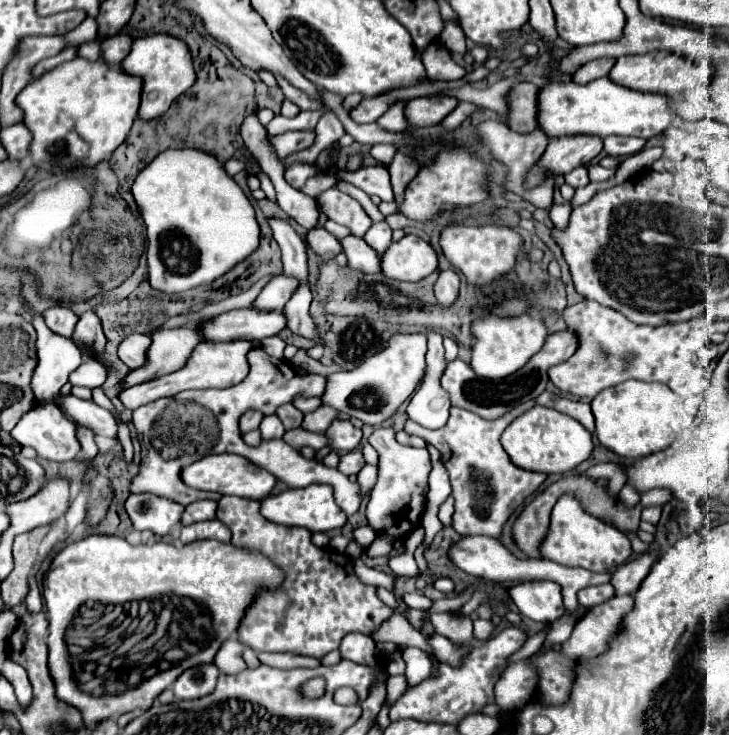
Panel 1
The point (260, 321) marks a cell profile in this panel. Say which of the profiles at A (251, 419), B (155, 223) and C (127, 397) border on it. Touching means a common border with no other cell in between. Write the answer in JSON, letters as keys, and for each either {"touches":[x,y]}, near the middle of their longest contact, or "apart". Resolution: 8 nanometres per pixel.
{"A":"apart","B":"apart","C":{"touches":[226,341]}}

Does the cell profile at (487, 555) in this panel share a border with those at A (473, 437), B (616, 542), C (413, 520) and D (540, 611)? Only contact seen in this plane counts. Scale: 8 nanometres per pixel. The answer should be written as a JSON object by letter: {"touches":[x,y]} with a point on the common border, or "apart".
{"A":{"touches":[481,535]},"B":{"touches":[573,566]},"C":"apart","D":{"touches":[553,581]}}

